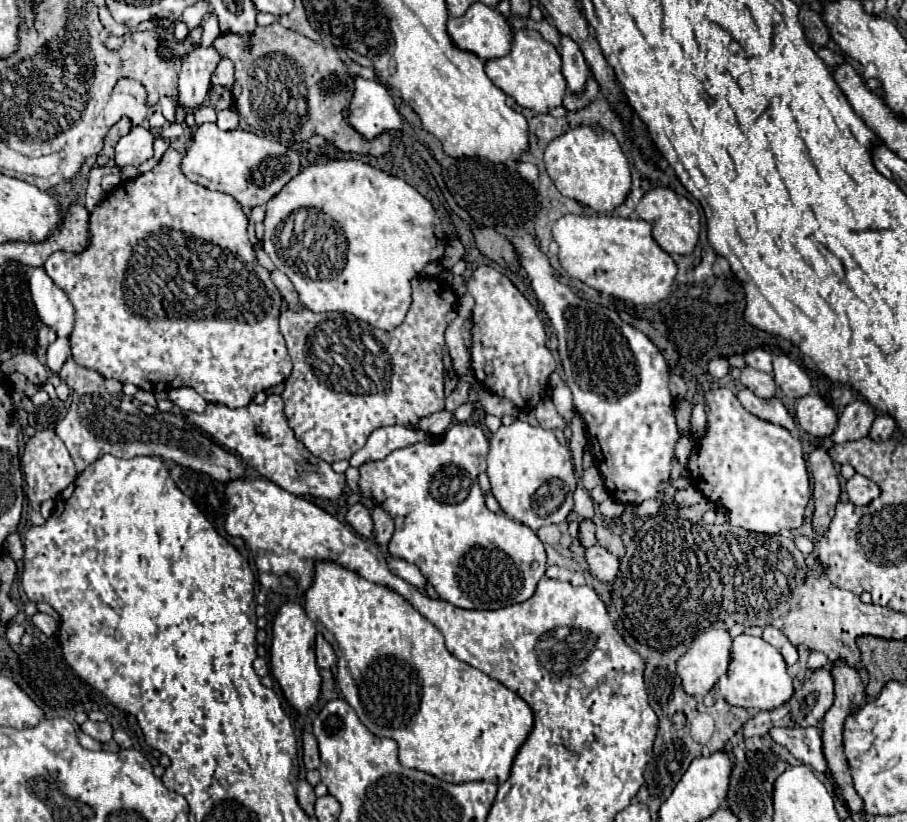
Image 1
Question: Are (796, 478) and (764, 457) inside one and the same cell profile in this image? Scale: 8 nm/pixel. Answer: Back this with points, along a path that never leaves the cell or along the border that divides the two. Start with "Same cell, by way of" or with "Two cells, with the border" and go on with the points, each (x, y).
Same cell, by way of (777, 468)

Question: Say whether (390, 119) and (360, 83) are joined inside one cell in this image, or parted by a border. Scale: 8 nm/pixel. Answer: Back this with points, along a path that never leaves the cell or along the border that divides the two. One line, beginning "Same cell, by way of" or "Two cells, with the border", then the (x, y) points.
Same cell, by way of (382, 104)

